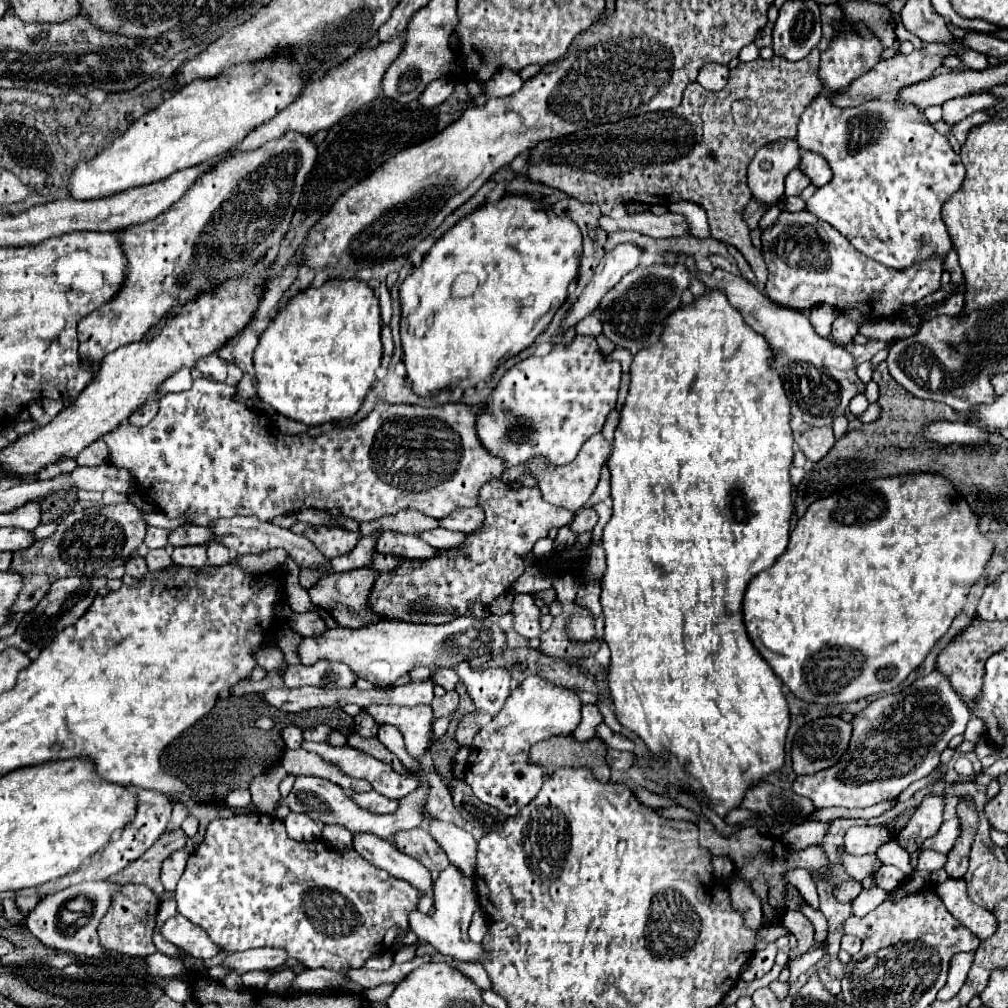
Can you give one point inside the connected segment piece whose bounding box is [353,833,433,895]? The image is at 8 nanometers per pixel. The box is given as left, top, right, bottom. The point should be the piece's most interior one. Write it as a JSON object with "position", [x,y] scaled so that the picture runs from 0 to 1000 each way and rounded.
{"position":[380,847]}

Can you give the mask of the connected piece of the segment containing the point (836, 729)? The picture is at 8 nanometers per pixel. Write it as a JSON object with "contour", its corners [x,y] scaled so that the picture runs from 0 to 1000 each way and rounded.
{"contour":[[[826,709],[799,717],[791,725],[785,743],[787,765],[791,769],[803,769],[828,759],[838,747],[842,731],[844,717],[838,717]]]}

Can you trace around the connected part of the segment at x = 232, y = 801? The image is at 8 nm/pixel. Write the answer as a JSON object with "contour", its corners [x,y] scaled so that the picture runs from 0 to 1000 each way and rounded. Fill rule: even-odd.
{"contour":[[[235,783],[235,785],[229,785],[223,793],[225,801],[229,803],[243,803],[249,799],[249,787],[247,783]]]}

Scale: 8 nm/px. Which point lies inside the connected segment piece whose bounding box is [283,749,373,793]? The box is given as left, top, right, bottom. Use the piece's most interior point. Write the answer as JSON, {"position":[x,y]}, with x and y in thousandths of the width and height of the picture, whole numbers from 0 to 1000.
{"position":[298,756]}

